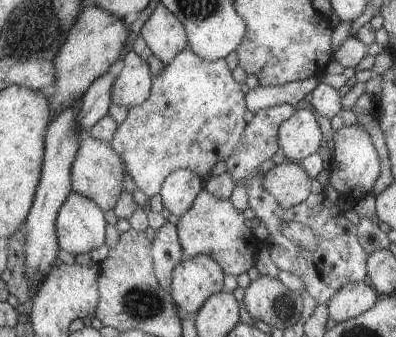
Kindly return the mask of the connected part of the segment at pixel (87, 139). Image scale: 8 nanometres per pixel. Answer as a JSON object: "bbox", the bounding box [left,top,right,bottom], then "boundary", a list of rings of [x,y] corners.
{"bbox":[72,134,126,211],"boundary":[[[84,134],[76,161],[72,165],[72,191],[92,199],[105,211],[113,209],[123,191],[123,179],[126,176],[123,162],[116,148],[111,147],[109,142],[102,142],[93,134]]]}

